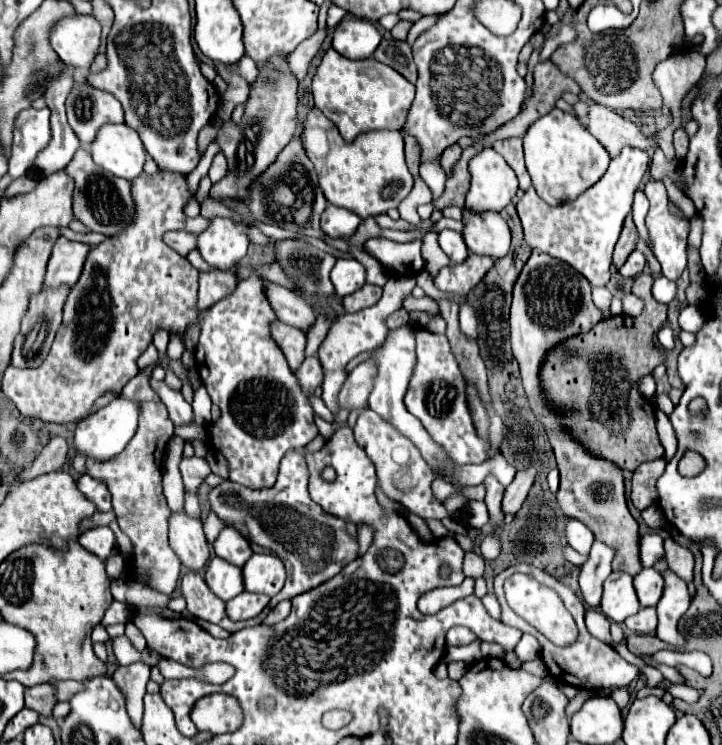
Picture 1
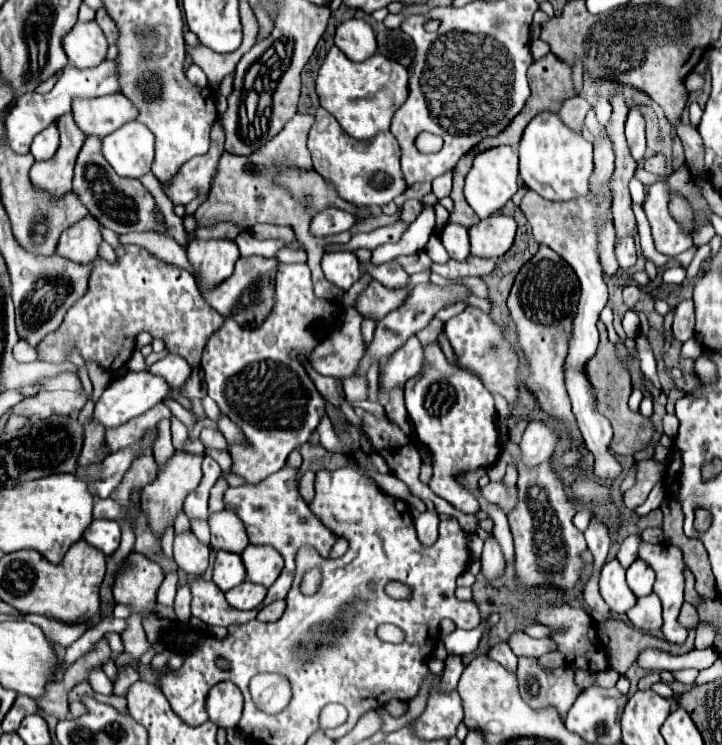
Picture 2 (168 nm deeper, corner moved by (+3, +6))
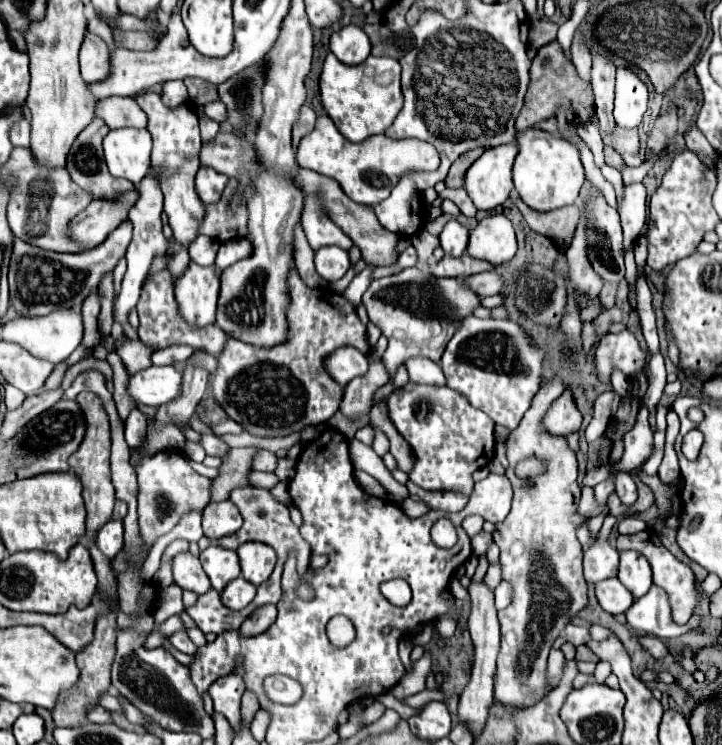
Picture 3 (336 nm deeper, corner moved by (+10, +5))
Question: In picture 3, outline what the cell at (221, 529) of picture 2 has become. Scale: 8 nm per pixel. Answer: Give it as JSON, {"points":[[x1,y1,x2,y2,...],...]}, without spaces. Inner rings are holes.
{"points":[[232,501,206,505,202,517,202,529,212,543,218,543,218,539,236,533,240,527,242,527,242,517]]}

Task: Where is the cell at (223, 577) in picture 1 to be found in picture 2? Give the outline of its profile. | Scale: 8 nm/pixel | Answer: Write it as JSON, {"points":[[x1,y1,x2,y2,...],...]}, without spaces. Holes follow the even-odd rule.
{"points":[[217,552,215,568,213,568,213,582,223,590,231,590,245,580,245,566,239,554,233,552]]}

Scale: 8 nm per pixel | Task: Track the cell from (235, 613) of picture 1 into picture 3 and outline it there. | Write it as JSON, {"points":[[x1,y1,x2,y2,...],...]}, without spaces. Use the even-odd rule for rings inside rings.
{"points":[[244,577,230,581,222,591,222,603,234,611,244,609,254,597,256,597,256,587,250,585,250,581,246,581]]}

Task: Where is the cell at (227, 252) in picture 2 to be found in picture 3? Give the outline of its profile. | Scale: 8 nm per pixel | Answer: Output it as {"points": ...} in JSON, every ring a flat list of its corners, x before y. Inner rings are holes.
{"points":[[190,261,188,269,176,279,176,295,182,317,194,325,214,323,218,291,220,275,216,273,216,265,202,267]]}

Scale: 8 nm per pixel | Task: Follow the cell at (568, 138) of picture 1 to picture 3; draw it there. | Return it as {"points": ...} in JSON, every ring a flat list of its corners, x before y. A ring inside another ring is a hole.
{"points":[[534,127,518,135,518,155,512,175,518,195,528,207,536,211,554,211,574,205,584,183,584,167,580,163,578,149,568,139]]}

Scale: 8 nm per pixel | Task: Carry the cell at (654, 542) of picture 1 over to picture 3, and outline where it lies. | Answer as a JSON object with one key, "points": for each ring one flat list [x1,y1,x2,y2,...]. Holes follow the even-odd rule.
{"points":[[598,539,596,545,592,545,584,553,584,577,588,583,596,583,608,577,616,577,618,573,618,559,620,553,610,547,604,539]]}

